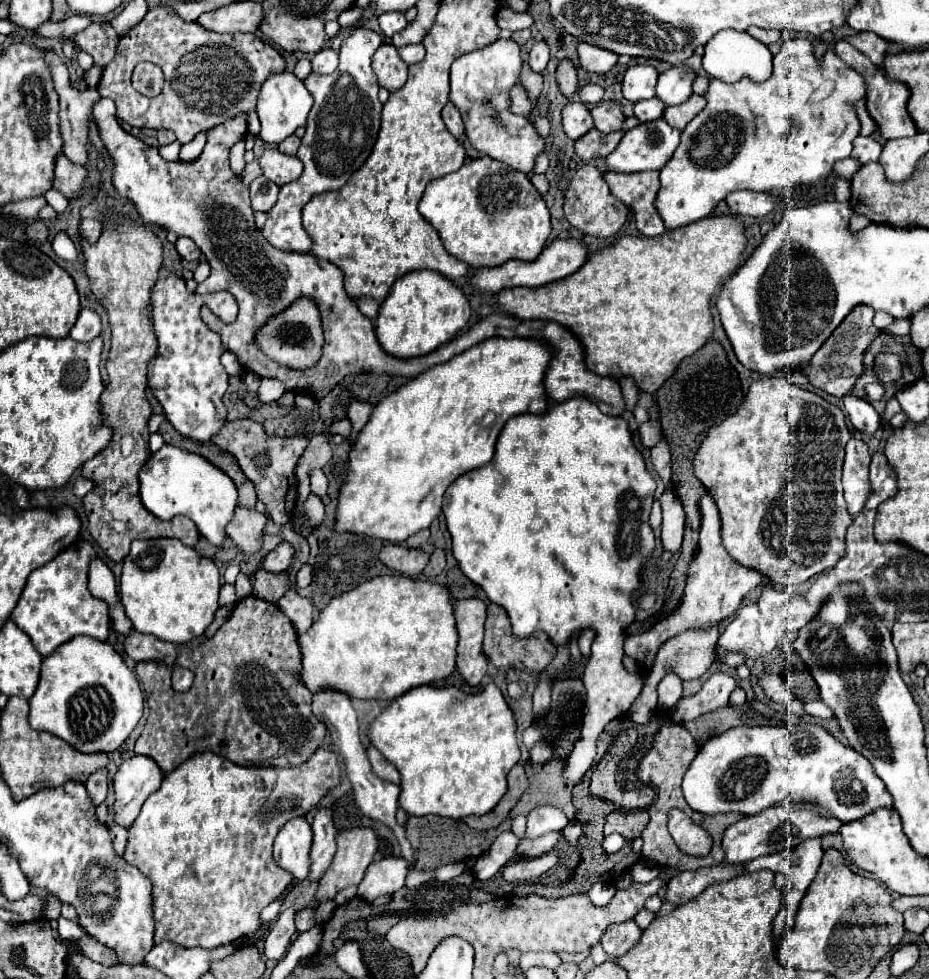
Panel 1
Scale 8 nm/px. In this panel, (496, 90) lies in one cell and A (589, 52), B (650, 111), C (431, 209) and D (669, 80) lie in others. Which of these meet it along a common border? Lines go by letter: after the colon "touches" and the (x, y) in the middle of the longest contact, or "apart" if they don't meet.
A: apart
B: apart
C: touches (504, 162)
D: apart

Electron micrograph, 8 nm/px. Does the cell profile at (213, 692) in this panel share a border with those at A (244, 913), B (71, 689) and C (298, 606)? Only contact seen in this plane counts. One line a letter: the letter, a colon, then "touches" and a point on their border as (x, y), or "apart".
A: touches (242, 765)
B: touches (140, 684)
C: touches (288, 618)

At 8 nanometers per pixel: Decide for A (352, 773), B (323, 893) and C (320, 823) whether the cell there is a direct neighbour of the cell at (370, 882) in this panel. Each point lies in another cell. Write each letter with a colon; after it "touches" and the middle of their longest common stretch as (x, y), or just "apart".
A: touches (406, 862)
B: touches (363, 874)
C: apart

